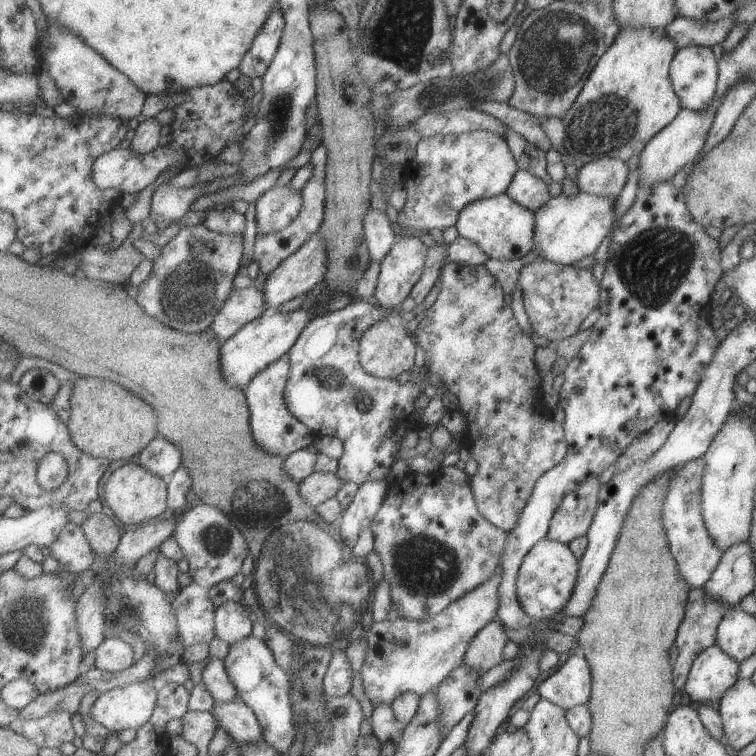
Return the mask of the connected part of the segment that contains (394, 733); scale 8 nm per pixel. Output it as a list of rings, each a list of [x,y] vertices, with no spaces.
[[[391,703],[374,706],[371,720],[373,734],[382,742],[390,740],[397,746],[403,740],[406,724],[398,719]]]

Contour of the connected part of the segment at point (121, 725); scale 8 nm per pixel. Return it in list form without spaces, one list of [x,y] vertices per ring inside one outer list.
[[[153,677],[100,693],[91,708],[91,716],[110,731],[137,730],[154,715],[158,690]]]

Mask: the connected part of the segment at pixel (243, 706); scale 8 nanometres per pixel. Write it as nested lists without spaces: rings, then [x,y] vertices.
[[[241,697],[215,705],[211,712],[218,720],[219,728],[227,732],[237,743],[265,741],[257,714]]]

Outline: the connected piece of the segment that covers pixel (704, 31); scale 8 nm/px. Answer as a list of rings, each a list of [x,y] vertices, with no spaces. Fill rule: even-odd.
[[[735,13],[716,21],[698,21],[677,15],[664,29],[678,49],[693,45],[711,47],[715,44],[721,45],[725,40],[736,24],[734,16]]]

